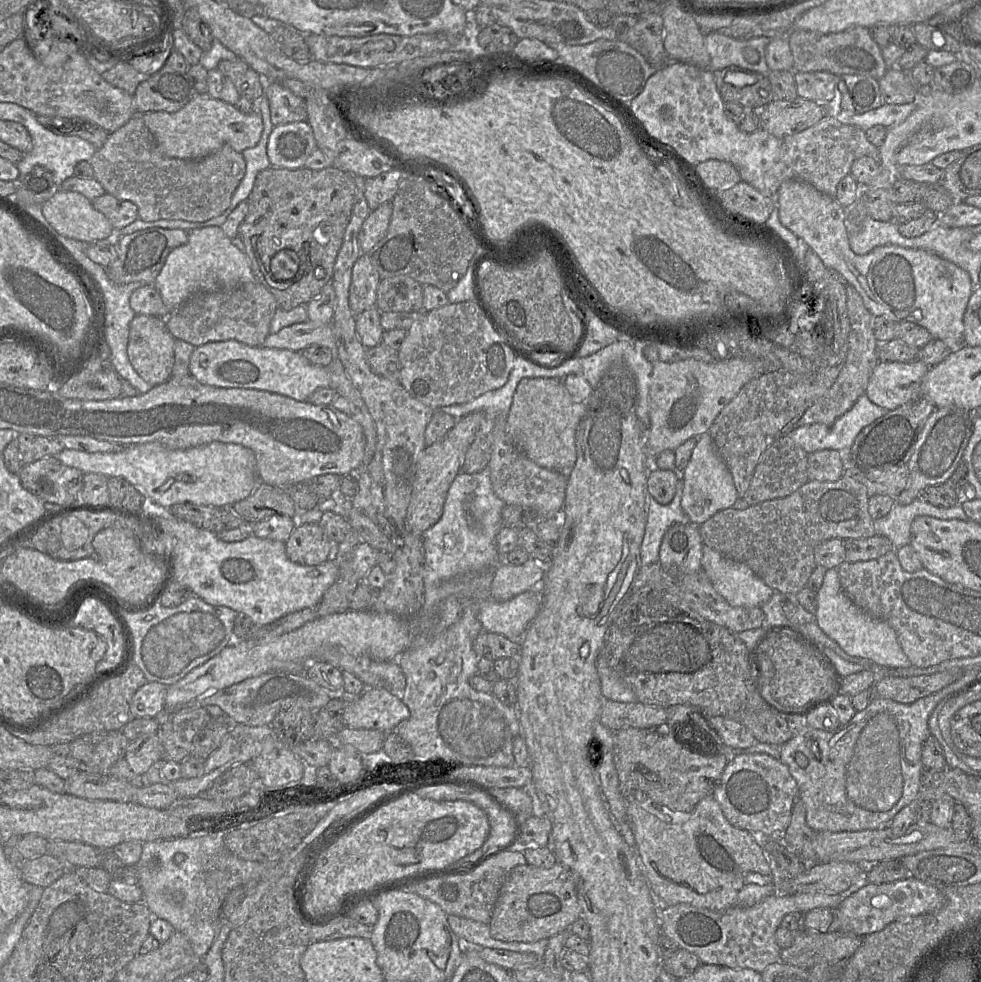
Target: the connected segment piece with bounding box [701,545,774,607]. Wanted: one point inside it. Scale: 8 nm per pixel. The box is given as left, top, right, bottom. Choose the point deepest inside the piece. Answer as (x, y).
(736, 582)

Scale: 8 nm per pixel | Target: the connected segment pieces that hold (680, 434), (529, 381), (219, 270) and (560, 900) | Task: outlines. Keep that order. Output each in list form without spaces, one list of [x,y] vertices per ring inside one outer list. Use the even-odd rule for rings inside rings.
[[[736,357],[716,362],[685,359],[655,363],[649,392],[648,456],[654,459],[665,450],[674,451],[691,437],[699,437],[707,433],[721,410],[739,390],[747,382],[762,374],[764,374],[764,368],[760,360]]]
[[[523,378],[517,385],[506,419],[506,430],[514,444],[538,466],[569,477],[576,459],[576,430],[587,411],[587,403],[575,402],[562,380]]]
[[[208,226],[189,231],[189,239],[172,250],[166,258],[153,285],[169,310],[180,306],[190,296],[204,291],[227,291],[256,281],[250,261],[219,226]]]
[[[561,863],[551,868],[525,864],[516,866],[508,875],[488,925],[494,939],[503,942],[536,942],[569,929],[580,916],[574,874],[569,867]]]

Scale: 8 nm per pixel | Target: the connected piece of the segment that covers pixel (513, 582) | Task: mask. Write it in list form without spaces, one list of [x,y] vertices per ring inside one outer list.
[[[529,558],[520,566],[501,563],[491,585],[491,598],[504,602],[529,590],[536,589],[544,578],[544,571],[534,559]]]

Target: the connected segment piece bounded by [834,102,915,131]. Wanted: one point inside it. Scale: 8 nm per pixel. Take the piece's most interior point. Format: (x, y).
(888, 115)

